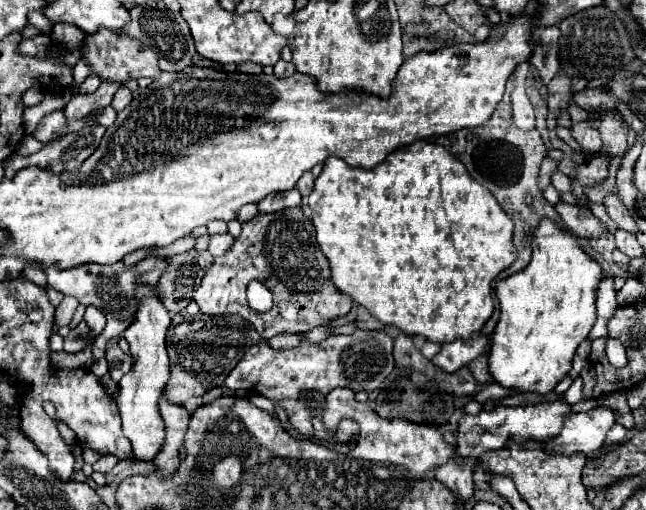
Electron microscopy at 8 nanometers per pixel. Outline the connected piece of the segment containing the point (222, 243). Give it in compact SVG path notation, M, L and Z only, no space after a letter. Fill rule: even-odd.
M215 234L209 240L209 252L213 258L219 258L223 254L227 254L227 250L231 248L231 244L235 242L235 238L231 234Z

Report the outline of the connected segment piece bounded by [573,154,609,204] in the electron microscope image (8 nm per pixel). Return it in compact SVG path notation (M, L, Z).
M601 154L601 156L595 156L593 160L589 160L587 164L583 164L583 166L577 170L577 182L575 182L573 194L577 196L579 204L581 204L581 196L585 194L585 192L583 192L583 186L585 186L585 184L601 182L603 178L607 178L607 166L609 166L609 158L607 158L605 154Z

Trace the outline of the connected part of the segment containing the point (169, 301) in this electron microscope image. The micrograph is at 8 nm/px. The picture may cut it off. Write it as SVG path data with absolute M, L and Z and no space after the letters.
M189 252L177 254L169 258L169 262L171 266L167 274L163 274L163 278L159 280L157 292L165 308L171 314L177 314L191 302L191 296L199 288L199 282L205 272Z

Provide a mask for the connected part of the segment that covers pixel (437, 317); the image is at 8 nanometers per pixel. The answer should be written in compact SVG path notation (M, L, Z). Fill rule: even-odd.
M419 140L407 148L399 148L395 152L391 152L385 162L377 164L371 170L365 168L353 168L347 162L343 162L337 156L331 156L325 160L323 164L323 172L319 174L319 178L315 180L315 188L309 196L309 208L313 210L313 226L317 232L317 242L321 246L321 252L325 254L325 258L331 264L331 278L333 284L343 290L345 294L349 294L357 304L365 306L377 320L381 320L383 324L391 324L397 326L401 332L405 334L421 334L427 340L433 342L451 342L455 338L469 338L471 334L475 334L477 330L481 330L481 326L489 320L489 316L493 314L493 292L491 292L491 282L495 280L495 276L505 270L507 266L511 266L517 258L517 250L513 246L513 222L511 218L501 210L499 202L495 200L495 196L479 182L475 182L467 168L463 166L461 160L457 160L451 152L447 152L441 144L433 144L427 140Z

